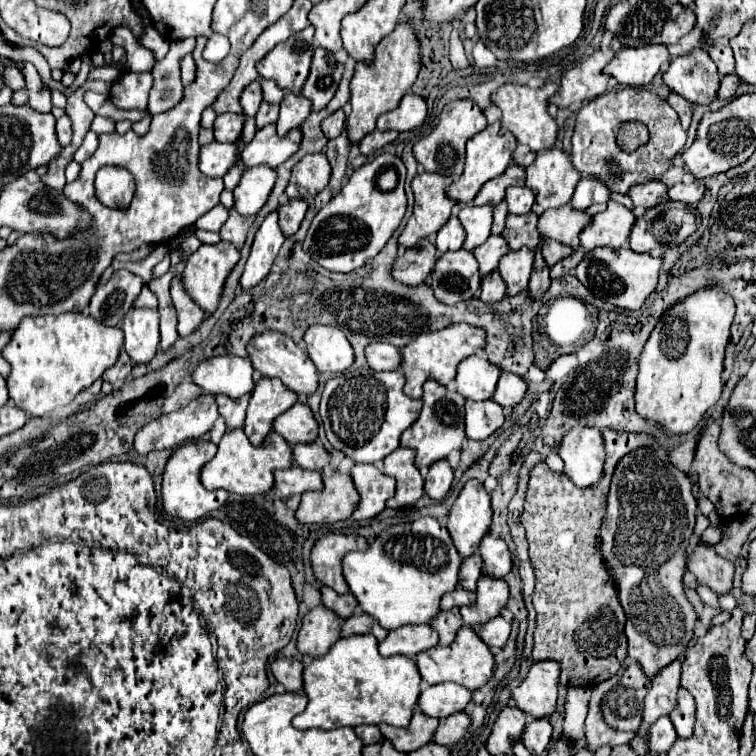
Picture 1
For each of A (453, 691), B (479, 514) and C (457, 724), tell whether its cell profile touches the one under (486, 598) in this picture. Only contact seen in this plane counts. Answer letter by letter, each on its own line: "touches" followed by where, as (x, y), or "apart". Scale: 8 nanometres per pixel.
A: apart
B: apart
C: apart

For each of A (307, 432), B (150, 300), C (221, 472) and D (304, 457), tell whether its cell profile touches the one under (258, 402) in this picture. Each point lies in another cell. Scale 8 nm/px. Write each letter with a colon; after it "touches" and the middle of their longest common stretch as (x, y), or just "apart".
A: touches (279, 415)
B: apart
C: touches (251, 443)
D: apart

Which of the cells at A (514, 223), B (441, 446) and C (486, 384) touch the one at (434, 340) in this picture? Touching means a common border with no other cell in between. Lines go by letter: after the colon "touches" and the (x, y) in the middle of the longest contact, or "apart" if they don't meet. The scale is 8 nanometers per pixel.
A: apart
B: touches (435, 381)
C: touches (461, 362)

